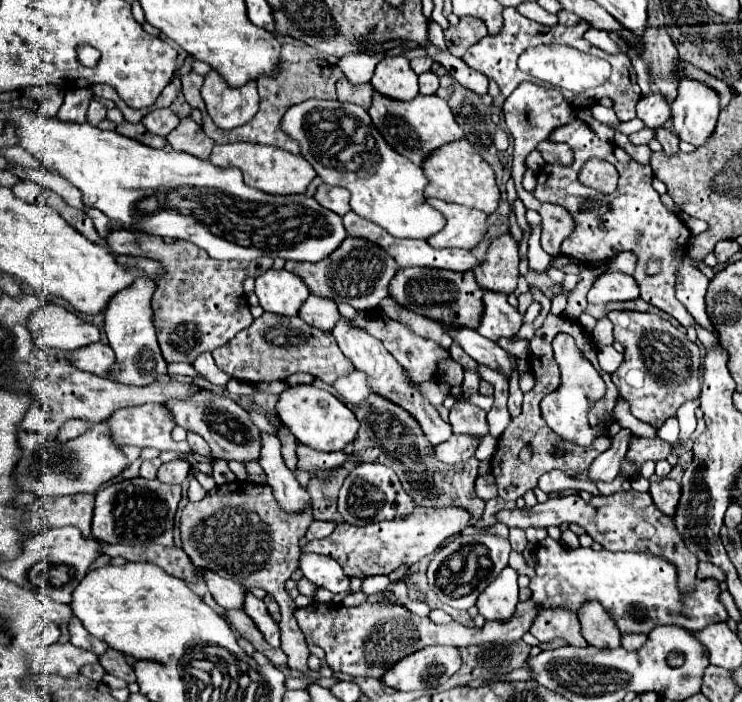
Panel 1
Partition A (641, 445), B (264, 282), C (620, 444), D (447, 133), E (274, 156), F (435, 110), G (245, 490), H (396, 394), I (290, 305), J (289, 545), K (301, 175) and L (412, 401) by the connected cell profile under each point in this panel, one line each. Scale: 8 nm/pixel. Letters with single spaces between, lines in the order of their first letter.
A
B I
C
D F
E K
G J
H L

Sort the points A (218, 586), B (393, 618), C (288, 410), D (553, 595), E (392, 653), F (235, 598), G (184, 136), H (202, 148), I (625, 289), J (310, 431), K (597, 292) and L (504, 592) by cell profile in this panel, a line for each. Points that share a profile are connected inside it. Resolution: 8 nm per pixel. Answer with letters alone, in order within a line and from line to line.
A F
B E
C J
D
G H
I K
L

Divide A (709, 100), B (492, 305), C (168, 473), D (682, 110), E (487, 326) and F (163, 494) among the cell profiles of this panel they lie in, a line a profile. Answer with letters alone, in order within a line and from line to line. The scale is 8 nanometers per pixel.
A D
B E
C
F

